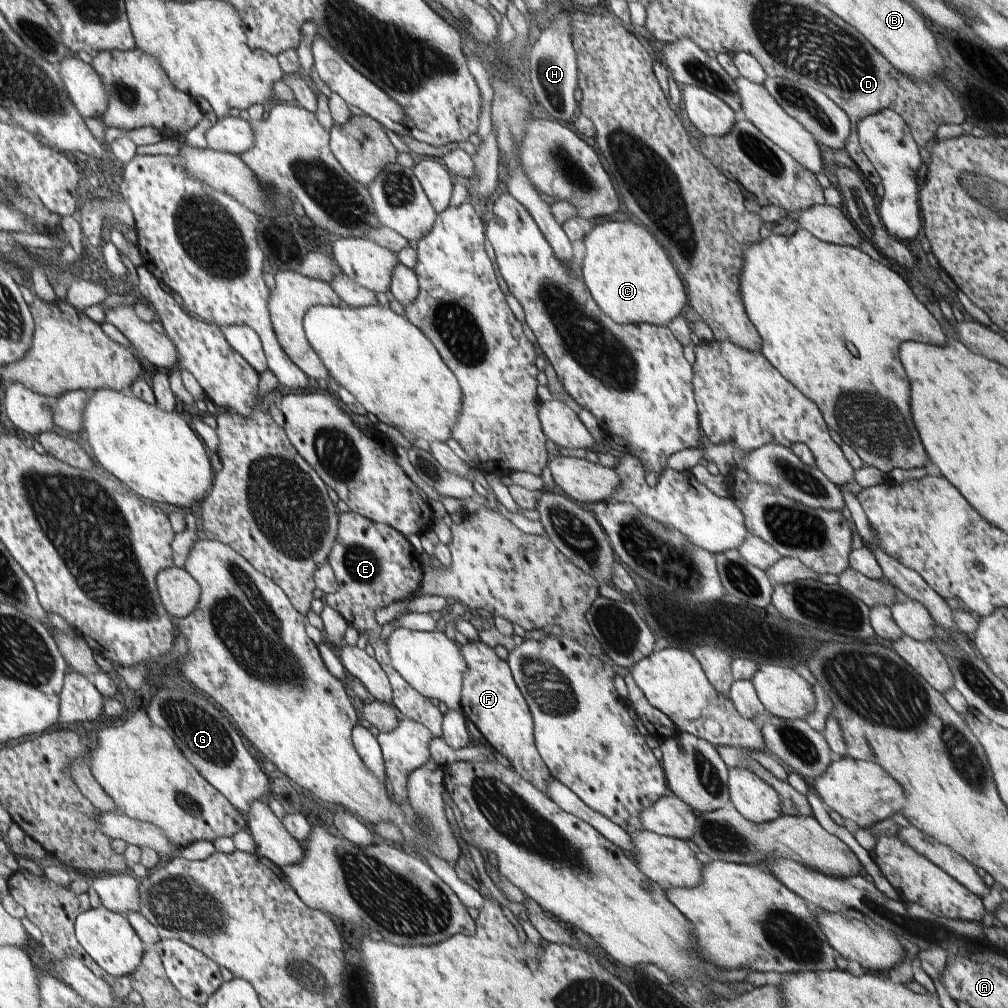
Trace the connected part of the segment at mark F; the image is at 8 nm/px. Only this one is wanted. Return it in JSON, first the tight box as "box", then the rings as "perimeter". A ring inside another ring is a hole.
{"box":[461,641,553,794],"perimeter":[[[470,641],[461,649],[468,662],[468,674],[464,674],[462,713],[483,734],[491,748],[502,753],[510,762],[510,770],[527,779],[539,791],[547,794],[553,780],[547,764],[543,761],[535,742],[534,716],[524,698],[523,691],[515,682],[511,667],[503,661],[493,648],[485,643]]]}

